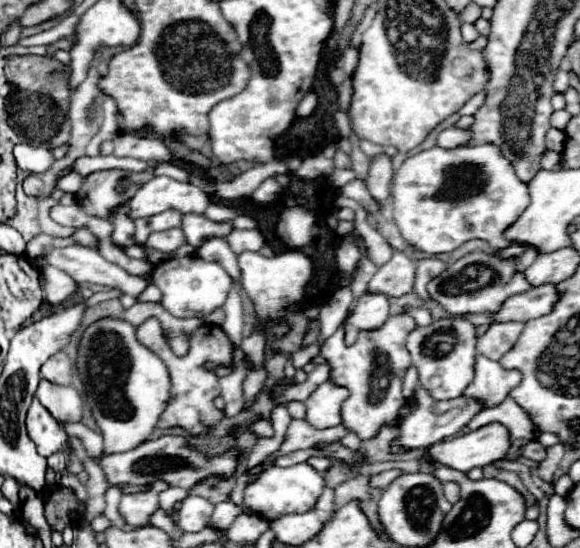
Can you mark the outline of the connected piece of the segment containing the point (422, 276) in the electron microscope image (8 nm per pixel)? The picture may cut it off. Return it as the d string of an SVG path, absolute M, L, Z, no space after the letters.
M428 257L428 259L420 259L416 261L416 281L414 281L414 291L422 301L430 301L430 297L426 295L426 283L430 279L434 279L434 275L440 275L446 269L446 263L436 259L436 257Z

